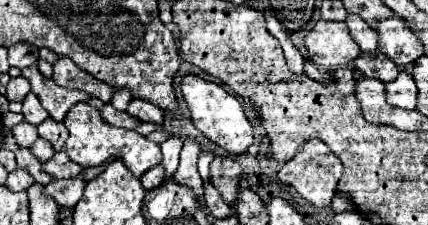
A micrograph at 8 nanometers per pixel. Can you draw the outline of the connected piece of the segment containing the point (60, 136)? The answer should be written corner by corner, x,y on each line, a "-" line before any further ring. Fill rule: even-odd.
52,118
44,120
44,122
38,126
38,134
40,134
40,138
46,138
46,140
52,144
54,152
60,152
60,150
64,148
66,138
68,138
66,126
64,126
62,122
52,122

